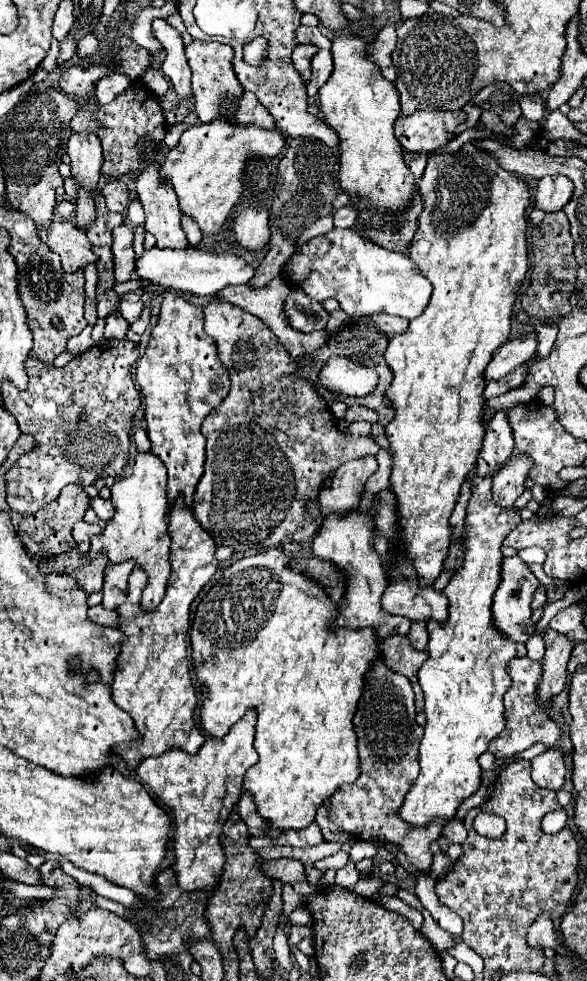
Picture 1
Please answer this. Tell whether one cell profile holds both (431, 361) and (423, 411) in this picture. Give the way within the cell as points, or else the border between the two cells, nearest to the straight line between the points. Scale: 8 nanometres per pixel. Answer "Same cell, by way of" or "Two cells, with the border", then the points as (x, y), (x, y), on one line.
Same cell, by way of (429, 386)

